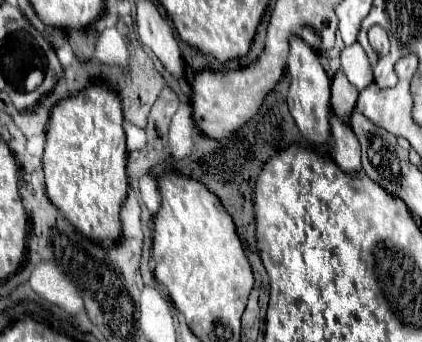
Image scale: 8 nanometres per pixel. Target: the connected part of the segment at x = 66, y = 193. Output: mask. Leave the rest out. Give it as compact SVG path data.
M93 84L85 92L61 100L51 110L45 154L43 154L47 196L61 210L61 214L91 242L109 244L109 242L117 242L123 234L121 206L129 192L125 164L127 164L127 148L125 148L121 100L117 92L111 90L107 84Z

